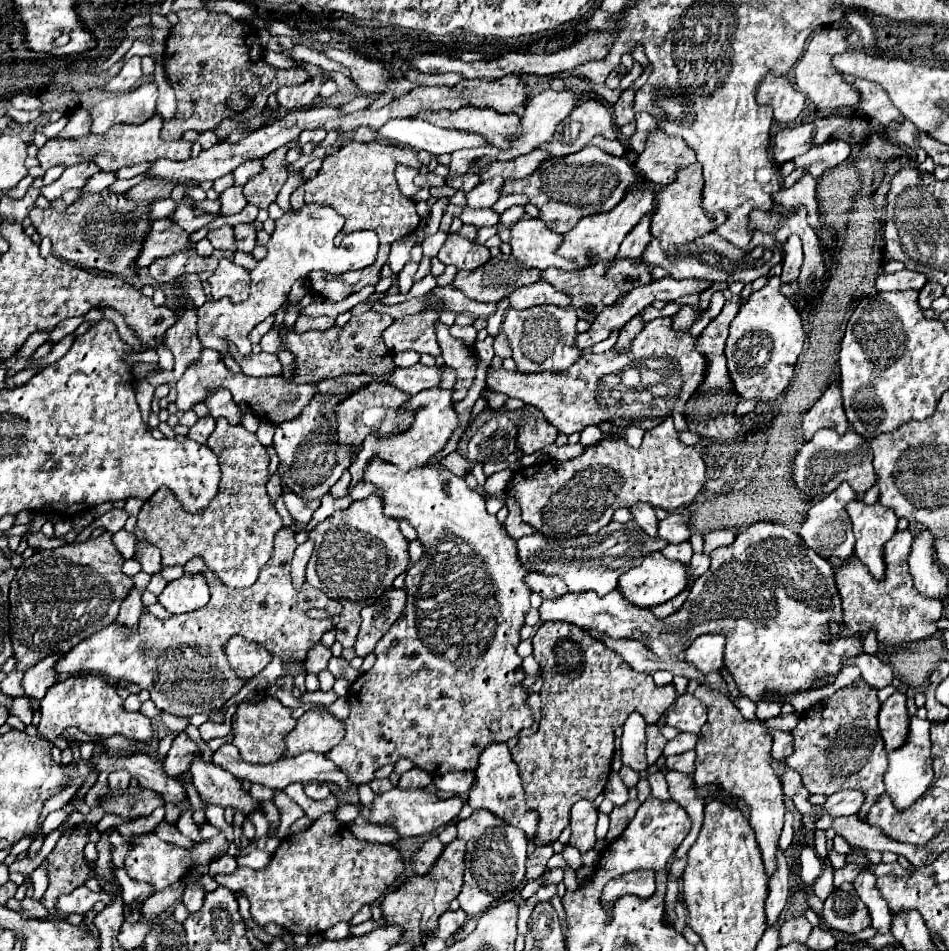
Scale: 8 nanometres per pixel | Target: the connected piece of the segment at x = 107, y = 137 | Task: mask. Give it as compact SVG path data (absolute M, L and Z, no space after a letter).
M156 114L150 120L146 120L144 124L140 124L140 126L116 124L106 134L86 134L86 136L70 138L70 140L50 138L42 148L38 148L40 168L48 170L50 166L56 166L56 164L74 166L74 164L80 164L82 160L92 160L104 172L114 172L114 170L118 170L122 166L132 166L132 164L140 164L140 162L152 162L152 160L158 160L158 158L188 160L192 142L164 142L160 138L160 128L162 128L162 118Z

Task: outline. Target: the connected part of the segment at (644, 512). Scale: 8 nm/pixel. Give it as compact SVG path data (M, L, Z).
M640 502L640 504L634 504L630 508L630 514L632 514L632 520L638 522L638 526L650 534L650 536L656 536L656 530L658 530L658 520L654 516L654 508L646 502Z

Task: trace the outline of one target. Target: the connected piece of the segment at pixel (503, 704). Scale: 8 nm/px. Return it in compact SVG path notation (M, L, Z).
M372 456L370 462L364 468L362 482L374 484L378 488L378 492L380 492L380 496L384 500L386 516L410 520L410 524L418 532L418 540L424 546L424 554L406 572L406 608L404 608L402 616L386 632L386 636L376 644L376 650L374 650L376 662L374 662L374 666L368 672L360 674L354 680L354 684L350 686L350 692L348 692L350 716L348 716L348 720L344 720L346 736L342 738L340 744L336 744L326 754L326 758L332 760L334 764L338 764L346 772L346 776L350 776L350 780L358 780L358 784L370 782L378 768L382 768L386 764L394 764L398 758L412 760L414 766L418 766L420 770L428 772L430 776L442 776L442 774L446 774L450 770L474 770L478 766L478 756L480 756L482 748L486 748L486 744L490 744L490 742L506 742L508 738L516 736L522 728L530 728L532 726L530 710L524 706L524 700L526 700L528 692L520 686L520 680L524 680L522 658L516 654L516 646L520 642L518 630L524 624L524 614L530 610L530 588L526 588L526 584L524 584L524 576L526 576L528 570L524 568L524 564L518 558L516 542L506 534L506 530L496 520L496 516L486 512L484 496L480 492L476 492L476 490L470 490L468 484L464 482L464 478L452 474L444 466L426 464L422 468L412 468L408 472L402 472L402 470L398 470L396 464L390 464L390 462L382 460L380 456Z

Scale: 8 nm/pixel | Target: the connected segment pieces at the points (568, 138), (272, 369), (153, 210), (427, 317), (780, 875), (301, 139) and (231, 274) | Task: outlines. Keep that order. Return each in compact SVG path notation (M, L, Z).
M586 100L578 104L562 124L558 124L554 138L548 144L540 144L540 148L554 156L566 156L582 150L596 134L610 140L616 138L612 114L600 100Z
M234 344L228 346L232 358L240 364L242 372L248 376L272 376L272 374L280 374L282 372L282 364L276 358L276 354L268 354L268 352L260 352L260 354L248 354L248 356L240 356L234 348Z
M172 198L156 200L154 204L150 204L148 218L150 218L150 220L156 220L156 218L168 218L170 214L174 214L174 210L176 210L176 202L174 202Z
M422 310L400 320L394 320L392 326L382 332L386 338L386 348L392 353L414 351L428 352L434 358L440 356L440 346L436 342L434 322L438 320L438 310Z
M780 850L780 854L778 854L778 870L770 878L770 892L768 892L768 898L766 898L766 924L768 926L776 924L780 912L786 906L788 892L790 892L788 876L790 876L790 870L788 870L786 858L784 858L784 854Z
M324 128L306 130L306 132L300 132L300 136L298 136L298 144L304 146L306 142L322 142L324 138L326 138L326 130L324 130Z
M222 258L208 282L212 286L212 300L228 296L234 302L242 302L250 292L250 270L236 266L228 258Z

